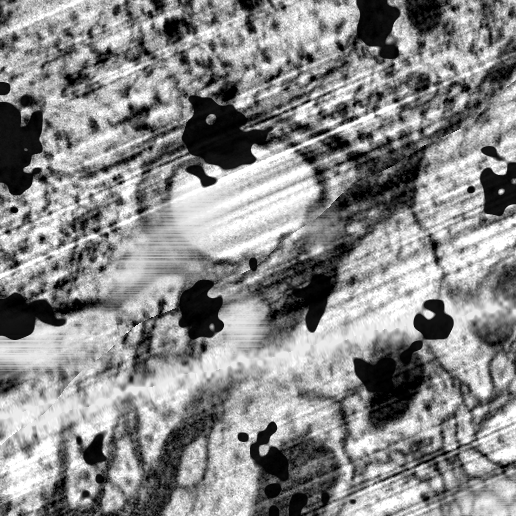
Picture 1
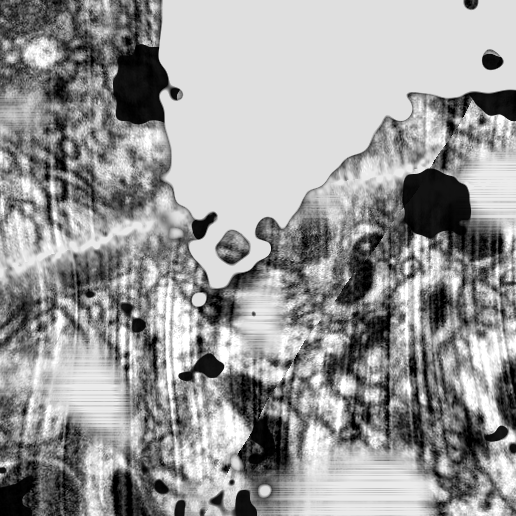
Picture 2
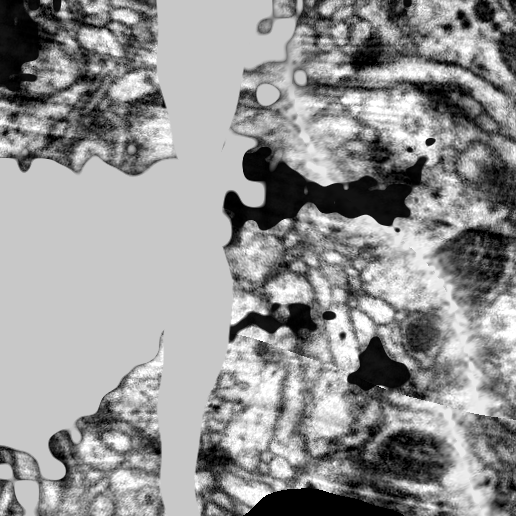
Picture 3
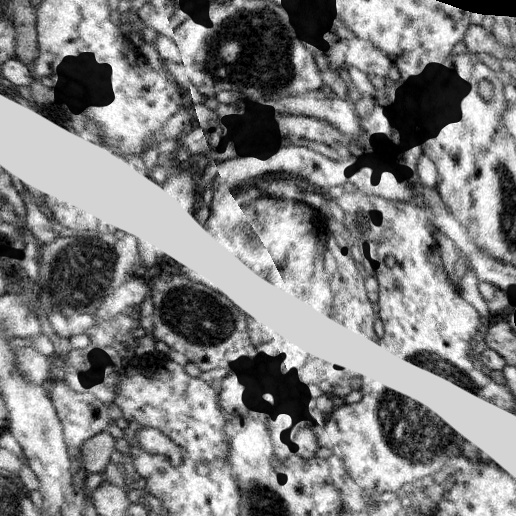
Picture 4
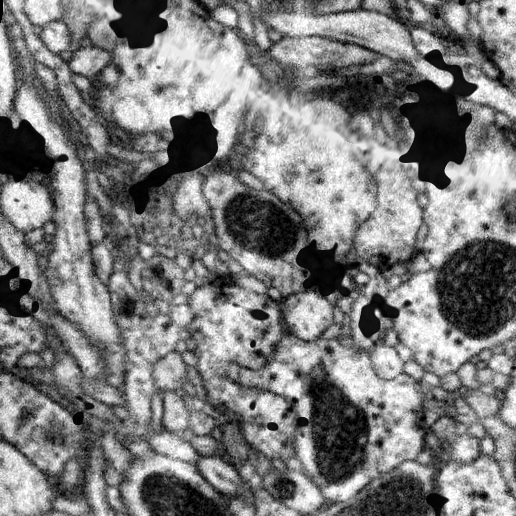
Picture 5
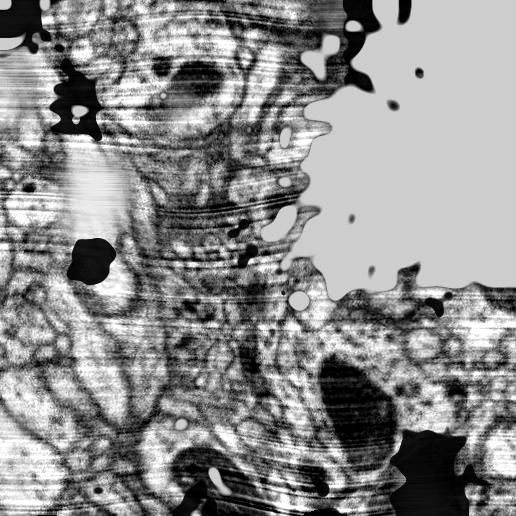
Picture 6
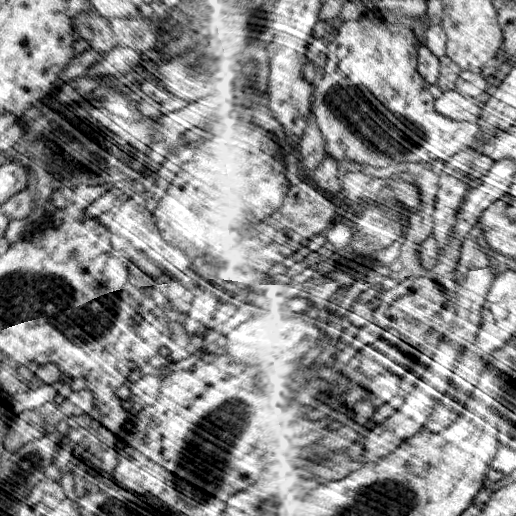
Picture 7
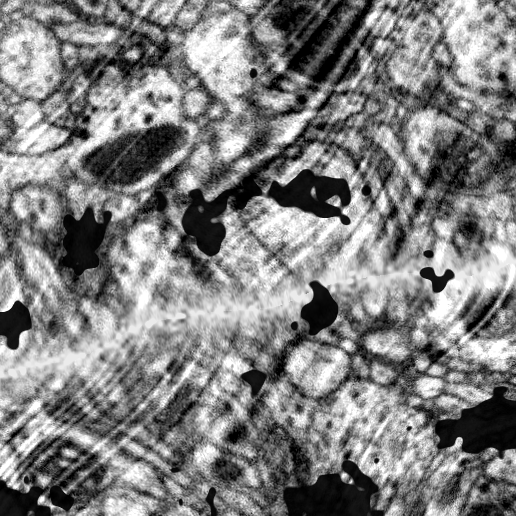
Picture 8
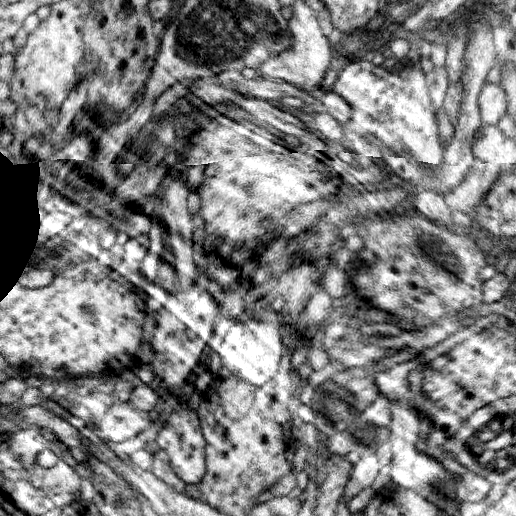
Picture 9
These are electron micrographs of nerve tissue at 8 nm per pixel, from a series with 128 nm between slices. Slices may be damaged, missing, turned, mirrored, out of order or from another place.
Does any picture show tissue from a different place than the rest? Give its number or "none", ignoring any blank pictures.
1

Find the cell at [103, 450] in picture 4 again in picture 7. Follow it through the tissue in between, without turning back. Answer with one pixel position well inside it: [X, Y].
[382, 357]

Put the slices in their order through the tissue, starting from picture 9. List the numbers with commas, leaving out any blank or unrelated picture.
9, 8, 7, 6, 5, 4, 3, 2

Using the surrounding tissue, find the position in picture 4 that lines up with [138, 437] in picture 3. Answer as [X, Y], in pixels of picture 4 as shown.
[148, 513]

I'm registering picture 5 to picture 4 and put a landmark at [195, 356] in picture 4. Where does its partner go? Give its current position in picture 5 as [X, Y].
[257, 275]

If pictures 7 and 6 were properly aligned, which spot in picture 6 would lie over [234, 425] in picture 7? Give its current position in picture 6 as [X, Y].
[331, 385]

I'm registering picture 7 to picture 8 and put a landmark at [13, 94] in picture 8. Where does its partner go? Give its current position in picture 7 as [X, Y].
[479, 61]

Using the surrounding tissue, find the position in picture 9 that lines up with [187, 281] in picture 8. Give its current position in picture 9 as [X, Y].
[398, 273]

